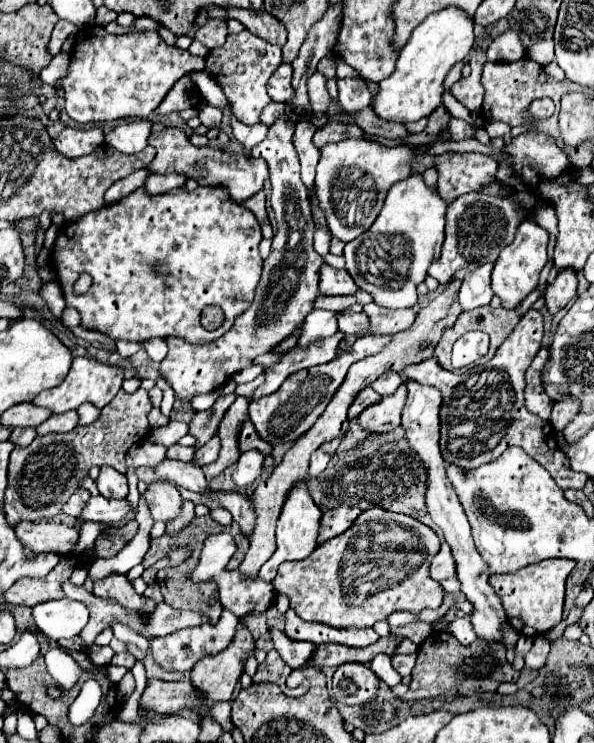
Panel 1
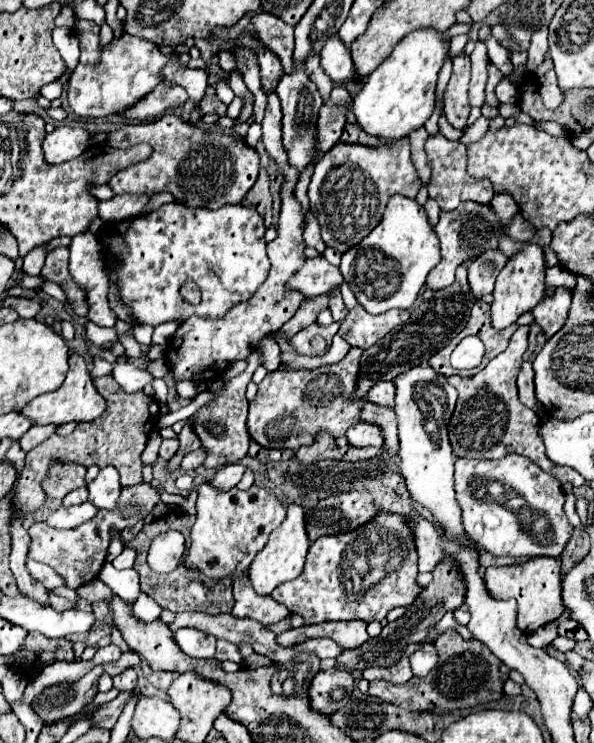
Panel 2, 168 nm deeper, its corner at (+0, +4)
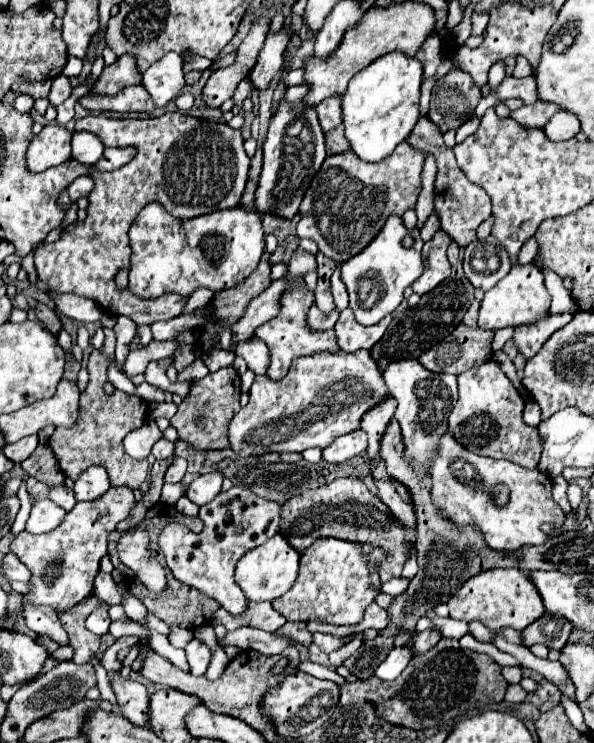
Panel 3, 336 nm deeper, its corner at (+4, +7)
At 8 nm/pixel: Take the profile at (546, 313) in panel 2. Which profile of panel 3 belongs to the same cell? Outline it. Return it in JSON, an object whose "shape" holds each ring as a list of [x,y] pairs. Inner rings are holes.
{"shape":[[[550,314],[548,318],[532,324],[532,326],[518,326],[514,330],[514,346],[518,352],[530,360],[538,350],[544,346],[544,342],[560,328],[564,328],[572,320],[572,314]]]}

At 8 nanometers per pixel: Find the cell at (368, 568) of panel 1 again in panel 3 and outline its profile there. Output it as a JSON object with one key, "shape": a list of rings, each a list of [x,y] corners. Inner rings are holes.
{"shape":[[[320,538],[300,558],[300,572],[294,586],[272,602],[274,610],[284,614],[290,622],[328,622],[328,624],[358,624],[368,604],[380,594],[380,578],[374,568],[384,558],[380,548],[364,554],[360,544]]]}

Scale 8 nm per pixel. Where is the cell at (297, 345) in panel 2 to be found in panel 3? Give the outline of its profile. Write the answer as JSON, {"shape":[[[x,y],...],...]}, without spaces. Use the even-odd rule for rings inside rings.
{"shape":[[[314,304],[308,312],[308,326],[312,330],[328,330],[328,328],[334,328],[338,316],[340,316],[340,310],[334,310],[334,312],[326,314],[326,312],[318,310],[318,306]]]}

